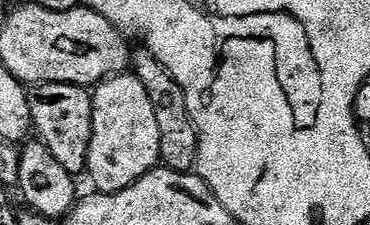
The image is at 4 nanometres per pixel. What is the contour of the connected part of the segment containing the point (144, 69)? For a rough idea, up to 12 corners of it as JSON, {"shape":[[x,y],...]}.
{"shape":[[135,46],[132,71],[160,128],[160,163],[198,166],[198,134],[184,89]]}

